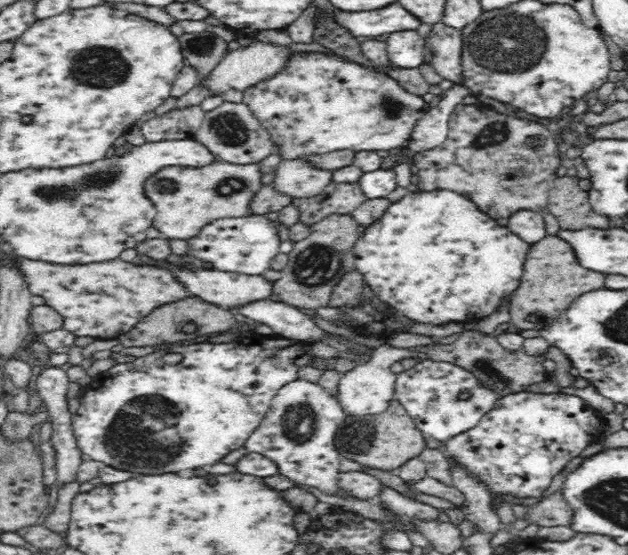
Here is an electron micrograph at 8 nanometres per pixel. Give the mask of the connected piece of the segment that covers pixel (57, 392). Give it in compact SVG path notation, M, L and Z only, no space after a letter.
M47 365L35 382L36 390L44 402L42 409L49 413L50 441L55 449L57 485L75 481L75 474L77 474L77 470L85 459L85 455L78 448L77 439L74 438L73 414L69 411L69 403L67 402L69 399L67 398L67 384L69 382L66 367L54 367L52 365Z

